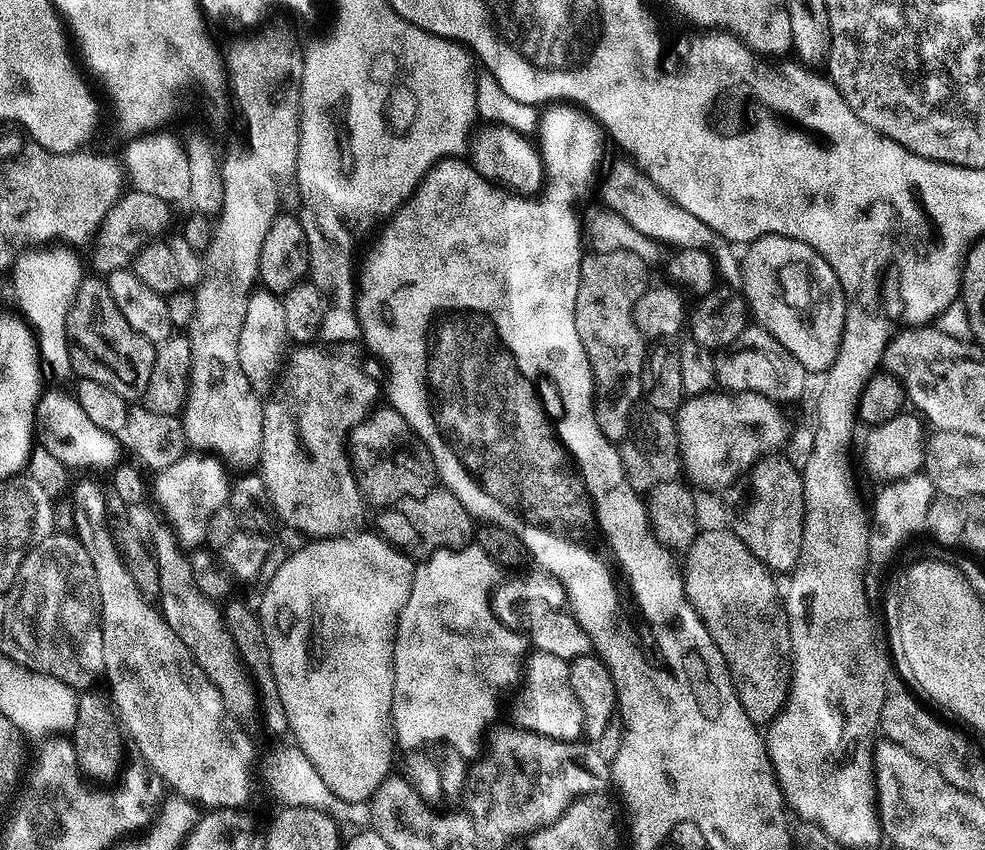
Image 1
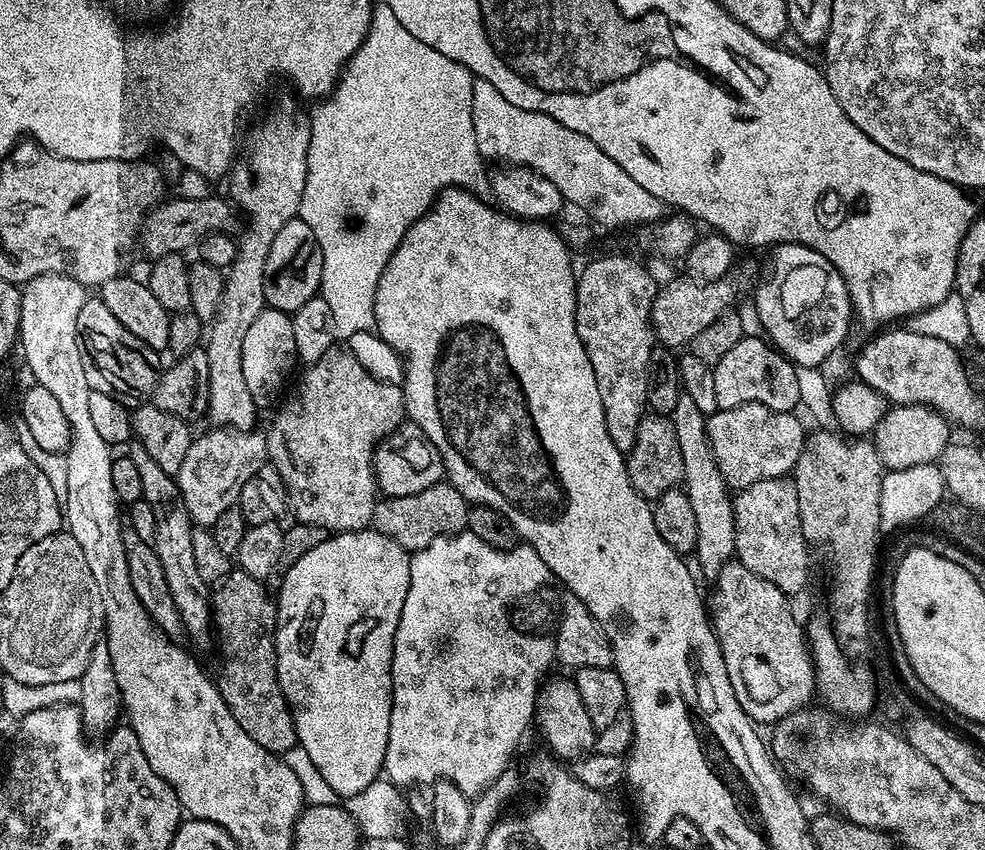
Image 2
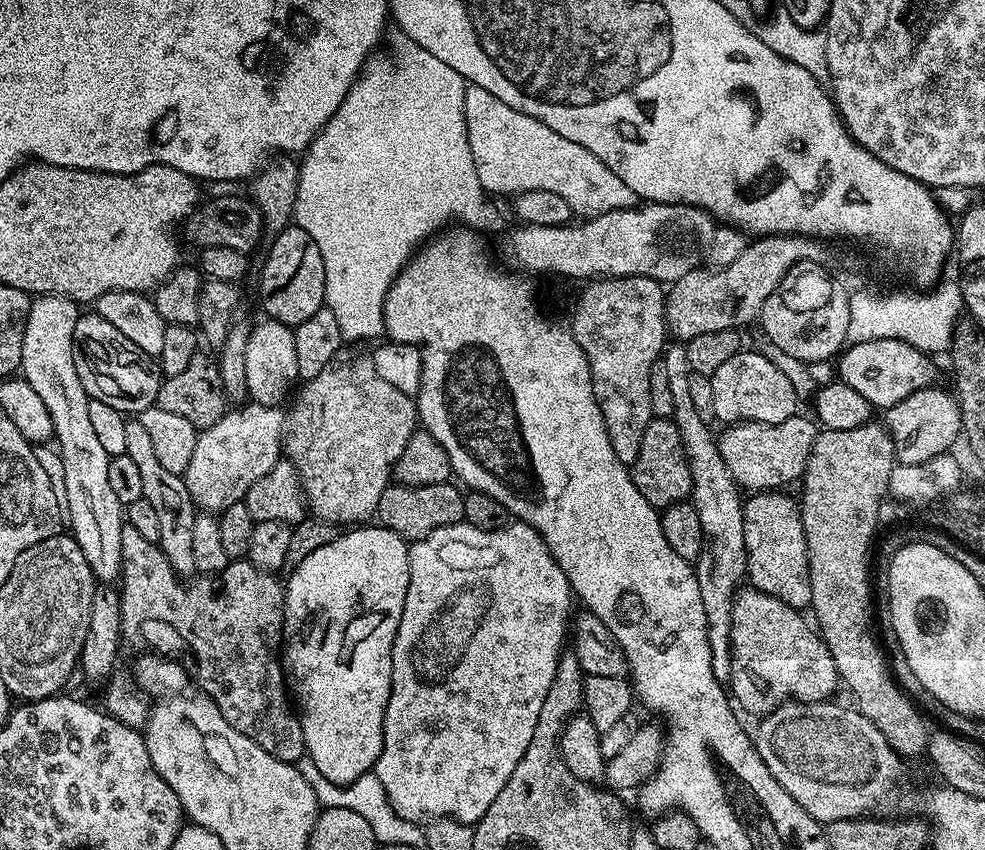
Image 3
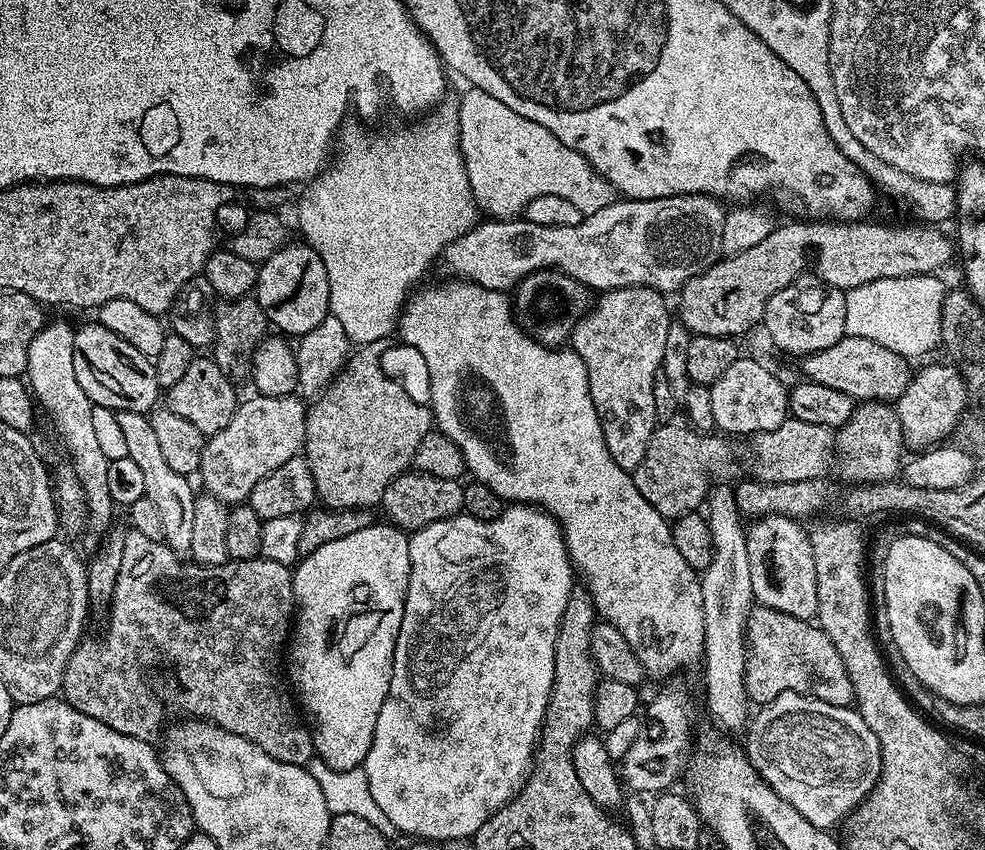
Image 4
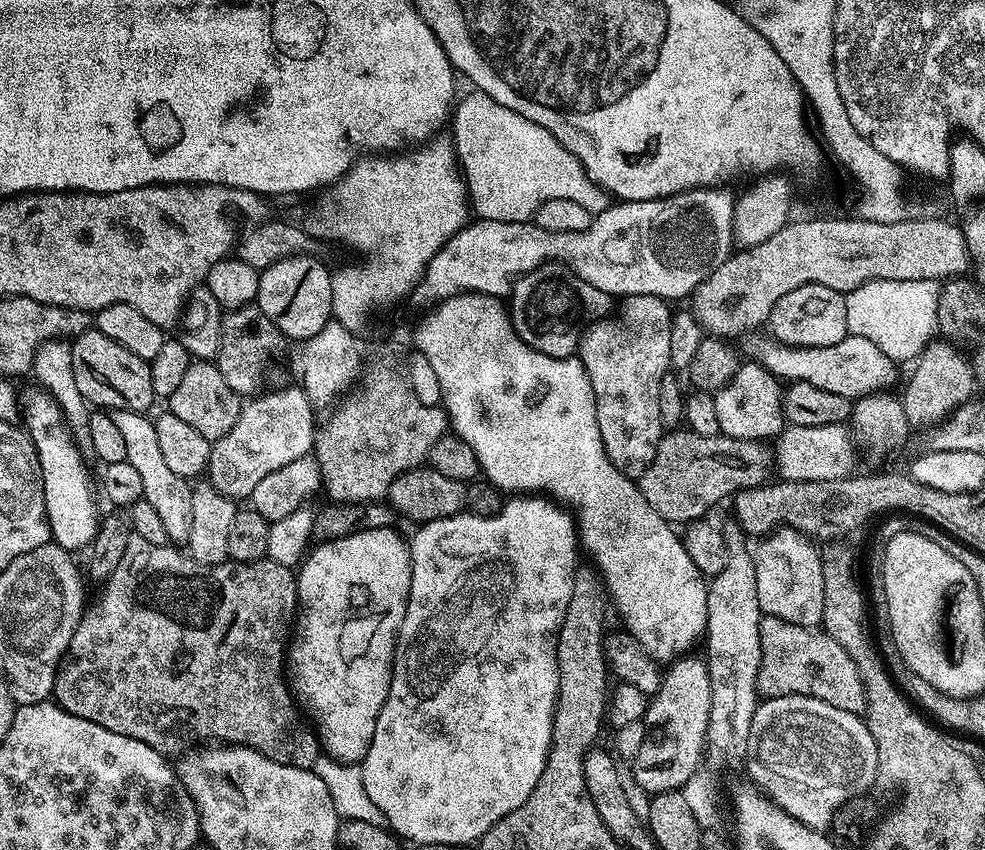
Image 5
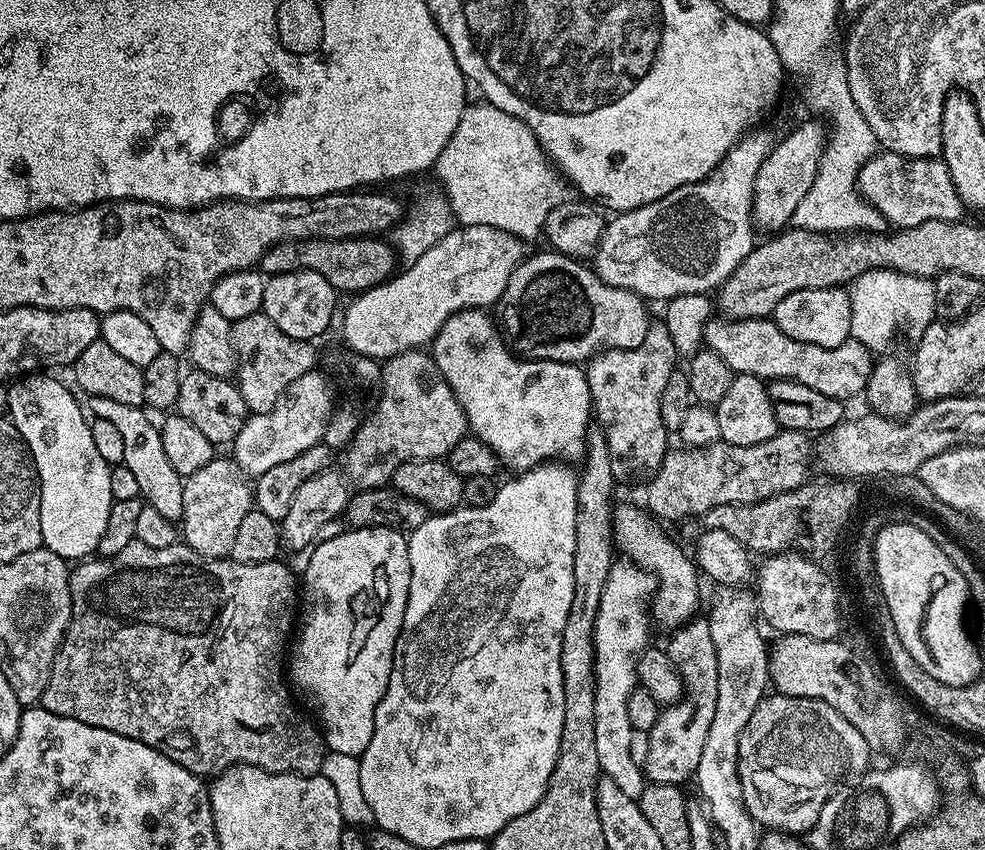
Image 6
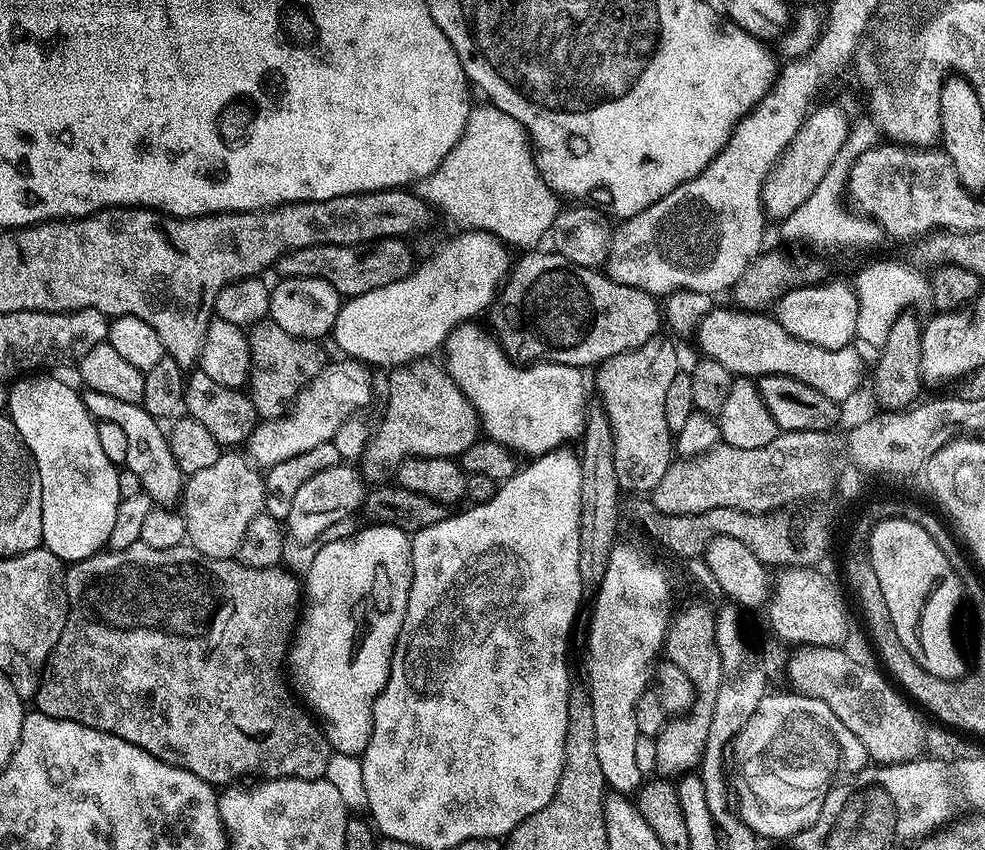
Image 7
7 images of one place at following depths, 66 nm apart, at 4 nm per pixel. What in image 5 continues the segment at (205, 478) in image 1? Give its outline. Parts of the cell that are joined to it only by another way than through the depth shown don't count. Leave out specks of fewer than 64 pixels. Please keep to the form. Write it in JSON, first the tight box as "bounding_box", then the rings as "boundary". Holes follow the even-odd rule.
{"bounding_box":[207,386,317,497],"boundary":[[[300,386],[280,388],[277,392],[265,391],[249,399],[241,407],[234,430],[213,443],[207,477],[220,492],[230,497],[251,497],[254,486],[258,486],[266,474],[274,474],[278,466],[286,466],[294,462],[294,458],[309,455],[313,451],[317,431],[315,414]]]}

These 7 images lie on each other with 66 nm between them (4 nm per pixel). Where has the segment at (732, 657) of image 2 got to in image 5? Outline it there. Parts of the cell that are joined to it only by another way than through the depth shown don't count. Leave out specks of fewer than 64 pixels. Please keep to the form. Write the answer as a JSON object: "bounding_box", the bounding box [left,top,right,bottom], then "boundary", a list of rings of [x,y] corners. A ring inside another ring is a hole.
{"bounding_box":[756,616,867,714],"boundary":[[[764,616],[760,621],[760,645],[762,658],[756,690],[761,697],[809,696],[818,698],[822,702],[830,702],[830,706],[838,706],[838,710],[860,714],[867,709],[866,690],[858,674],[858,666],[854,666],[850,654],[846,654],[846,650],[838,646],[838,642],[834,642],[834,638],[830,638],[827,632],[816,628],[794,626],[790,622],[782,622],[773,616]]]}

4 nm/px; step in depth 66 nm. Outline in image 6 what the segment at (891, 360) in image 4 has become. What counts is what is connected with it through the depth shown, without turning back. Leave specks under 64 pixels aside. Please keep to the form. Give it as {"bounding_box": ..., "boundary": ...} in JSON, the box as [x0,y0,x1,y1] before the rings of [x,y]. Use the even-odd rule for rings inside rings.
{"bounding_box":[704,318,874,402],"boundary":[[[771,318],[763,320],[710,319],[704,327],[704,344],[707,351],[718,354],[718,358],[722,358],[722,362],[726,362],[726,366],[730,366],[733,373],[759,376],[765,382],[793,380],[802,386],[810,386],[810,390],[819,390],[822,394],[830,394],[830,398],[838,398],[845,402],[851,401],[851,396],[859,397],[863,393],[874,363],[874,356],[870,349],[856,340],[850,338],[833,348],[798,342],[790,338],[790,334],[782,334],[782,330],[778,330],[775,320]]]}

